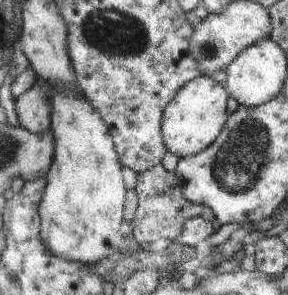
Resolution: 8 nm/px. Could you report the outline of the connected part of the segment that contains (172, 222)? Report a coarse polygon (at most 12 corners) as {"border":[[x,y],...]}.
{"border":[[163,164],[140,173],[134,236],[174,241],[187,220],[213,221]]}

